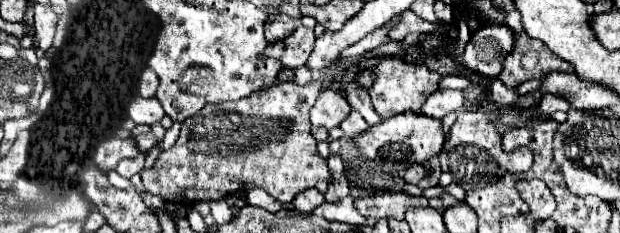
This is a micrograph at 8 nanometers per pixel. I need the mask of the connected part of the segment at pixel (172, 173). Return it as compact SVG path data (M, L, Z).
M392 18L384 28L374 30L372 34L364 36L358 44L350 46L348 50L344 50L338 58L321 70L320 80L310 80L306 86L296 86L292 82L274 82L272 86L266 86L264 90L244 98L244 100L236 100L236 102L214 102L214 104L206 104L196 116L190 116L188 120L182 122L182 130L180 136L176 140L176 144L170 150L164 150L158 160L154 162L152 170L142 170L142 182L146 192L162 196L168 202L210 202L210 200L222 200L228 198L234 192L248 192L252 188L262 188L266 190L272 198L280 200L280 202L292 202L294 196L306 188L316 186L316 182L324 180L328 182L330 174L328 174L328 166L326 162L318 156L316 152L316 140L310 134L310 116L308 110L314 106L320 90L325 73L334 67L337 60L342 58L360 58L364 52L370 52L374 48L378 48L380 44L390 42L388 38L388 30L390 24L394 24L398 20Z

